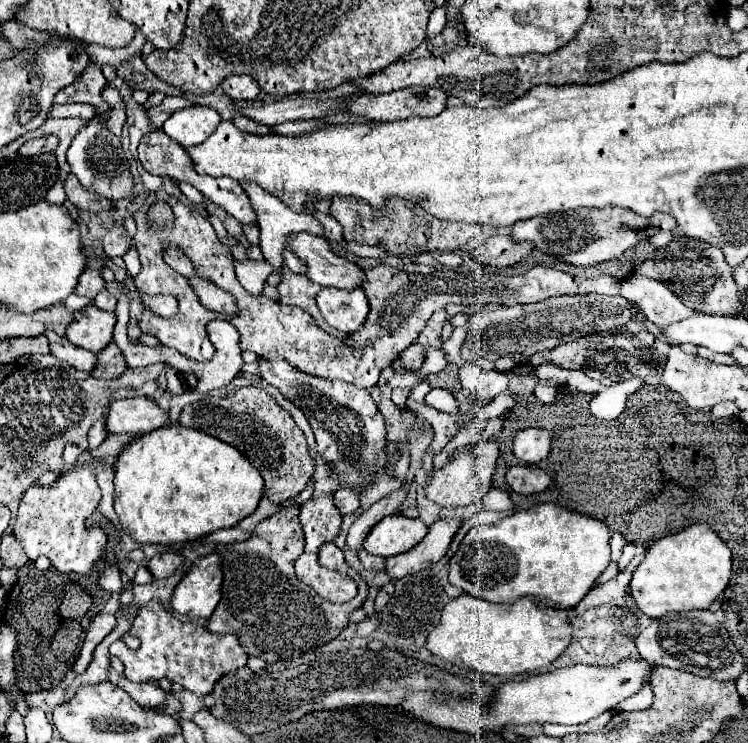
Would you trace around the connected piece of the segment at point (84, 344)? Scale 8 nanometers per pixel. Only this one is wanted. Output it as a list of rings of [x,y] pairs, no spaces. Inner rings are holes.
[[[92,304],[74,312],[72,324],[66,328],[66,338],[74,346],[80,346],[90,352],[100,352],[112,342],[114,326],[116,314],[104,312]]]

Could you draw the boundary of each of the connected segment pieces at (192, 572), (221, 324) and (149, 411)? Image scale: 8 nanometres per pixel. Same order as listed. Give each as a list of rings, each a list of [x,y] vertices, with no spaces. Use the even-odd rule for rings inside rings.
[[[210,554],[198,560],[180,580],[172,596],[172,608],[190,618],[210,618],[222,594],[222,558]]]
[[[213,320],[207,326],[207,333],[216,347],[214,364],[216,366],[216,384],[214,388],[226,386],[242,368],[242,348],[238,330],[225,320]]]
[[[126,398],[126,400],[114,400],[108,404],[106,414],[106,432],[108,434],[142,434],[152,432],[156,428],[166,426],[168,414],[158,408],[154,400],[148,398]]]

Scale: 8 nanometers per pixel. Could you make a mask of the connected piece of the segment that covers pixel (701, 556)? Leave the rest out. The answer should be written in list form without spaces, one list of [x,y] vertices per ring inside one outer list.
[[[694,524],[674,536],[654,542],[644,562],[634,570],[630,596],[650,618],[662,618],[668,612],[708,608],[728,586],[732,574],[732,552],[718,550],[718,534],[708,524]]]

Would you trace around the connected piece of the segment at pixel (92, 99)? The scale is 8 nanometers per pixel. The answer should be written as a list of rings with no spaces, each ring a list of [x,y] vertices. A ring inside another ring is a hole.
[[[90,60],[90,64],[86,66],[86,72],[82,72],[82,76],[78,76],[78,80],[74,84],[70,84],[68,88],[58,92],[56,104],[62,104],[62,102],[88,102],[88,104],[100,106],[102,112],[108,112],[108,106],[100,96],[104,86],[106,86],[106,78],[102,74],[102,68],[94,60]]]

